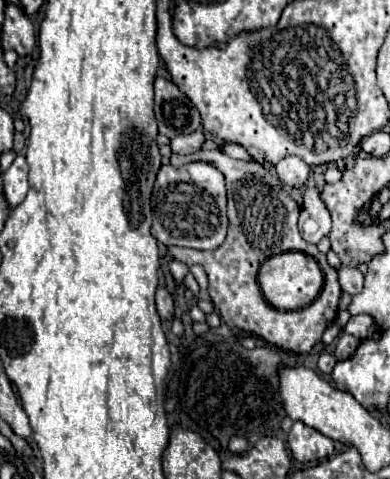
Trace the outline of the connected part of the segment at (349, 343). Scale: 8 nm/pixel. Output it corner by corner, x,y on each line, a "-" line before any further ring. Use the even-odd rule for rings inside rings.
341,332
341,336
337,338
337,346
335,346
335,356
341,360
341,358
347,358
351,356
359,346
359,340
347,332

